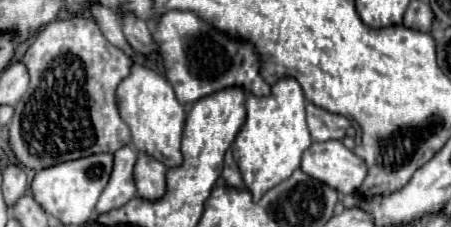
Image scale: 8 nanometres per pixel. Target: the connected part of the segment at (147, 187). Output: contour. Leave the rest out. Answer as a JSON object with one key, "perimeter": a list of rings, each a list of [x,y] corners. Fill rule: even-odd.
{"perimeter":[[[137,152],[135,162],[135,184],[137,194],[147,200],[157,200],[165,194],[165,164],[155,160],[153,156],[147,156],[145,152]]]}

